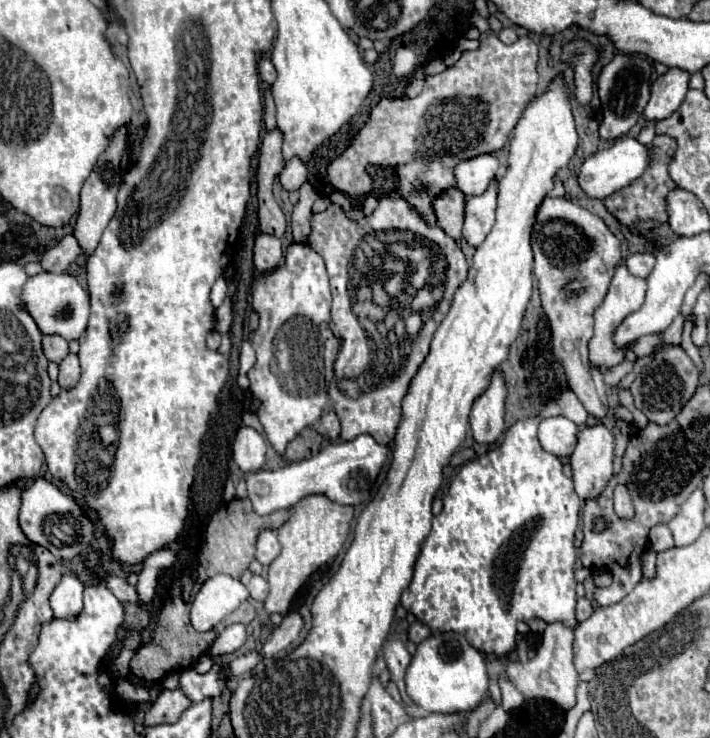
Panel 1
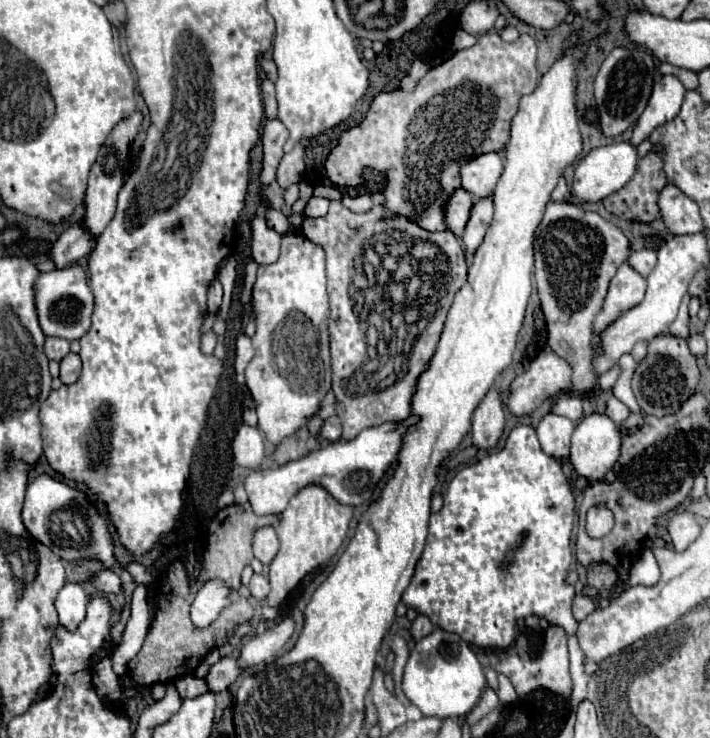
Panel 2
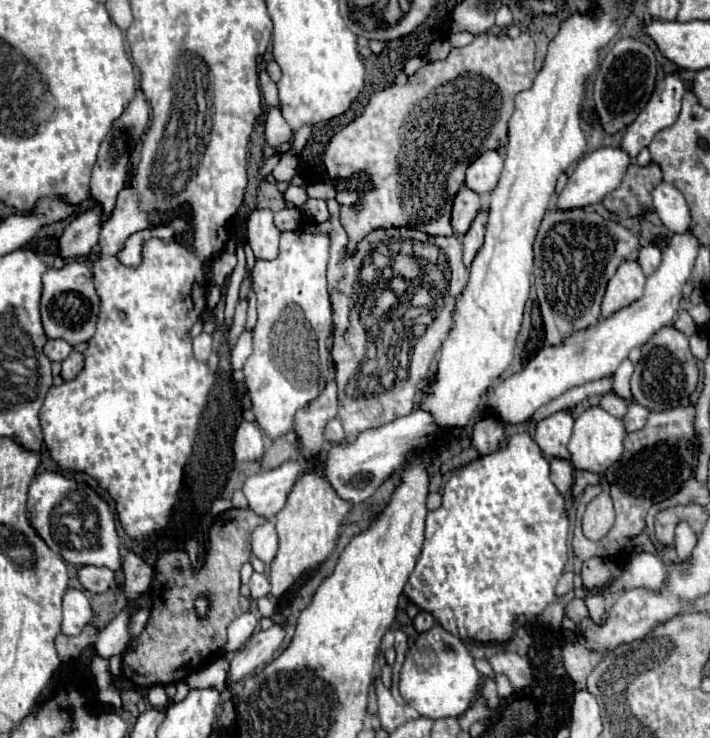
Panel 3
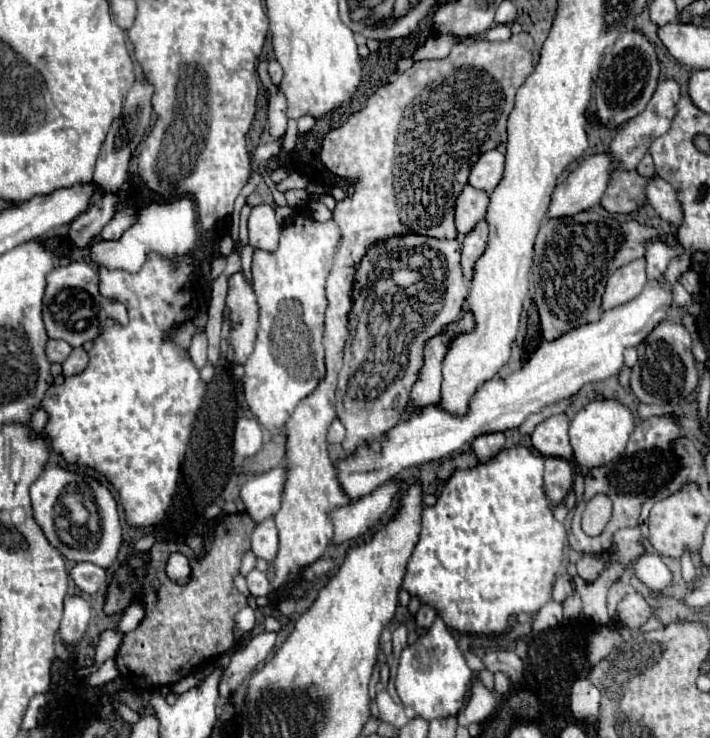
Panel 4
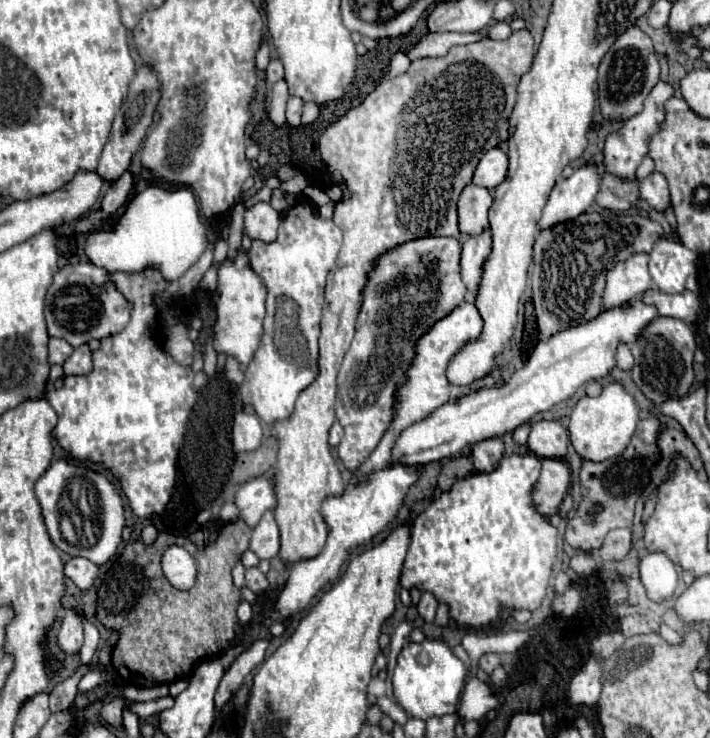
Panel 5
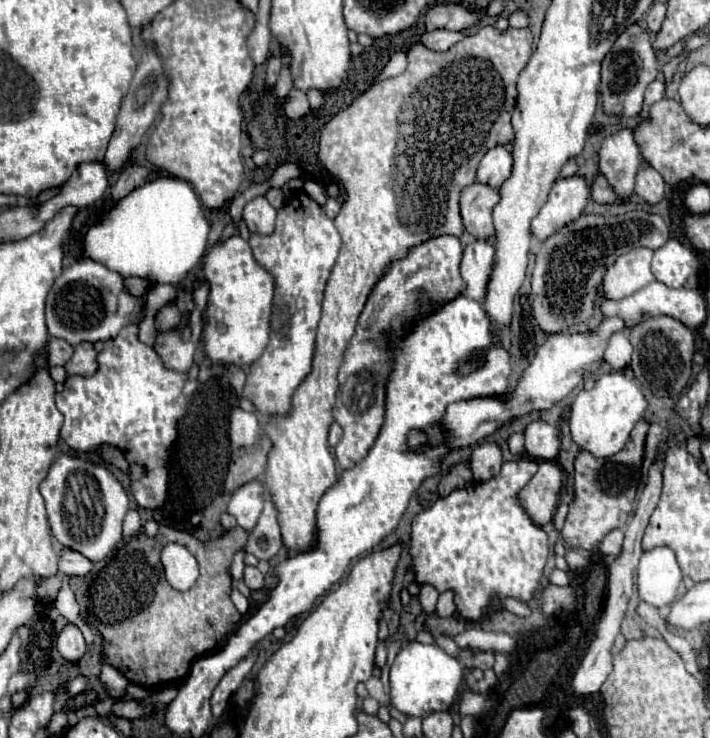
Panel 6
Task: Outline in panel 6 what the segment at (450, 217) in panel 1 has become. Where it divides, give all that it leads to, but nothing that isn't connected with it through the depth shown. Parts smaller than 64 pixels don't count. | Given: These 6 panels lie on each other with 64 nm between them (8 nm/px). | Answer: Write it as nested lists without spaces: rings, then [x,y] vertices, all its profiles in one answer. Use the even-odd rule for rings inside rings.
[[[474,182],[466,186],[460,196],[460,214],[462,214],[462,224],[466,232],[482,240],[494,236],[492,208],[498,204],[498,200],[500,200],[498,190],[486,184]]]

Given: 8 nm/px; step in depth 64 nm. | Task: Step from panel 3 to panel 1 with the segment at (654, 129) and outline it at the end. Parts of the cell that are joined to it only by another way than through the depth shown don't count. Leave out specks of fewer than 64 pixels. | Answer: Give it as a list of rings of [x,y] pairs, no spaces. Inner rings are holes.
[[[670,68],[666,74],[658,76],[650,86],[650,100],[644,110],[646,120],[668,118],[684,100],[688,92],[690,74],[680,68]]]

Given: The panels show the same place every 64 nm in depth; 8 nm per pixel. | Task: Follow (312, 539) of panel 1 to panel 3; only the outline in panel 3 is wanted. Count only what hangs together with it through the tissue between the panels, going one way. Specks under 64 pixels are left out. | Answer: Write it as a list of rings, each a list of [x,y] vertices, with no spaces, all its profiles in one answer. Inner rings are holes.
[[[318,468],[302,474],[296,480],[286,506],[276,514],[276,532],[280,538],[280,548],[270,564],[272,598],[278,600],[300,578],[300,574],[322,564],[334,552],[340,538],[342,524],[348,518],[350,510],[352,504],[336,496],[336,492],[326,482],[326,478]]]

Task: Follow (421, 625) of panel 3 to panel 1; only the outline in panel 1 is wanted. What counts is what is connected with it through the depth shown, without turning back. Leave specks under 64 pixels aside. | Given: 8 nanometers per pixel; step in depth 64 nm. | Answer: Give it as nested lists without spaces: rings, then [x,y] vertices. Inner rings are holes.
[[[414,622],[410,628],[408,628],[408,638],[414,642],[414,644],[420,644],[422,640],[426,640],[432,632],[428,630],[428,626],[420,624],[420,622]]]

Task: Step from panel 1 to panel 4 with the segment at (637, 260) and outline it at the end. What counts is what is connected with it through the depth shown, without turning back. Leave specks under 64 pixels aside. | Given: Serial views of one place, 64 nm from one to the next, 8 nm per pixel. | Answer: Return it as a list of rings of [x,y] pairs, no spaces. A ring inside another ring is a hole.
[[[660,240],[648,244],[644,260],[646,260],[646,274],[648,274],[650,280],[656,280],[656,278],[662,276],[662,272],[666,270],[672,254],[674,254],[674,250]]]

